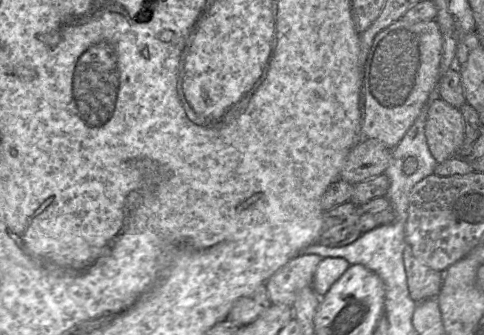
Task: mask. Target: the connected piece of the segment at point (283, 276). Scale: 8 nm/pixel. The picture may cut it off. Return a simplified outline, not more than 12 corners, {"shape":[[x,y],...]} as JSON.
{"shape":[[299,254],[265,282],[271,303],[293,307],[322,257]]}

